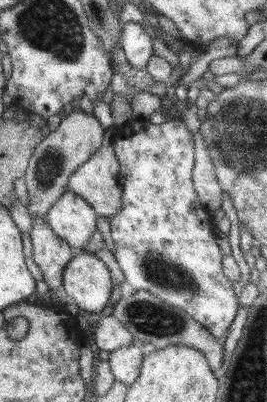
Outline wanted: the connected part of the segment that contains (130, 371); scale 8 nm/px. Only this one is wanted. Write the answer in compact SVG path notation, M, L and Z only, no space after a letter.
M138 343L111 351L108 362L114 379L131 385L139 377L144 354Z

